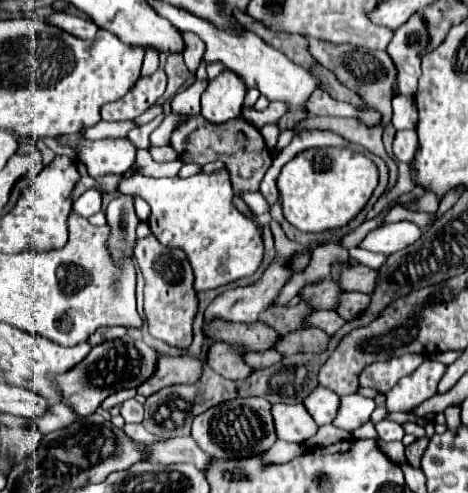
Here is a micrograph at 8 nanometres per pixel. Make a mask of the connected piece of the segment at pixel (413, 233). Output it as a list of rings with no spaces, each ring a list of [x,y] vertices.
[[[400,220],[392,224],[382,224],[368,232],[368,236],[358,244],[358,248],[370,250],[370,252],[380,252],[380,254],[392,254],[398,252],[412,242],[416,242],[420,236],[420,228],[410,222],[410,220]]]

